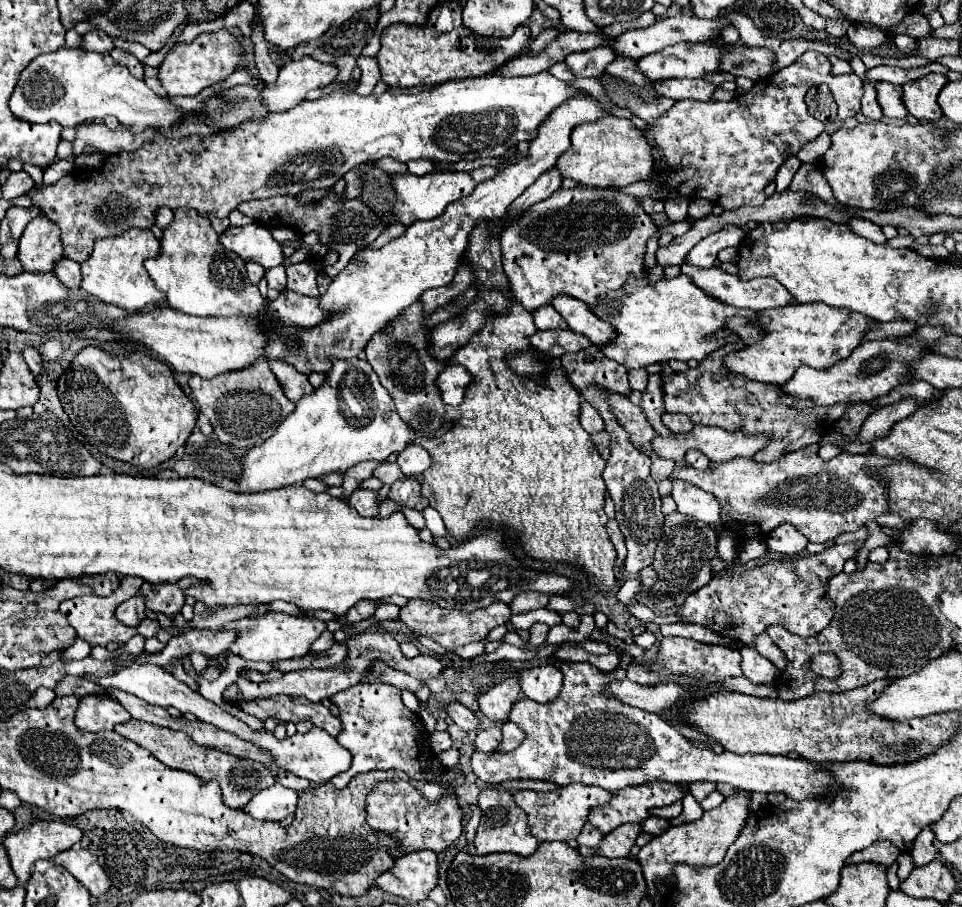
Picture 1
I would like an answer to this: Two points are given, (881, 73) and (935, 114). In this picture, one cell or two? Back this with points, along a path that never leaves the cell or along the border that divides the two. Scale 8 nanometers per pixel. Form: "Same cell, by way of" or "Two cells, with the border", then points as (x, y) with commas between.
Two cells, with the border (903, 87), (905, 84), (907, 84), (907, 82), (912, 82), (921, 79), (923, 76), (929, 75), (930, 73), (941, 73), (947, 75)

